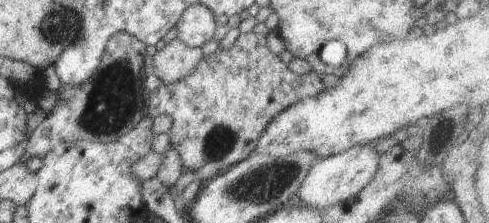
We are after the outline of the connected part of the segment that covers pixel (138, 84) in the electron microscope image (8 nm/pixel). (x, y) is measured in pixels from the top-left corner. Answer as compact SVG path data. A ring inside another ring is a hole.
M126 31L115 32L106 43L104 54L95 73L78 86L61 85L56 92L57 101L53 110L38 125L28 140L23 158L18 163L26 164L28 158L48 154L58 143L77 140L111 143L128 134L146 116L146 89L144 87L144 56L146 45Z

